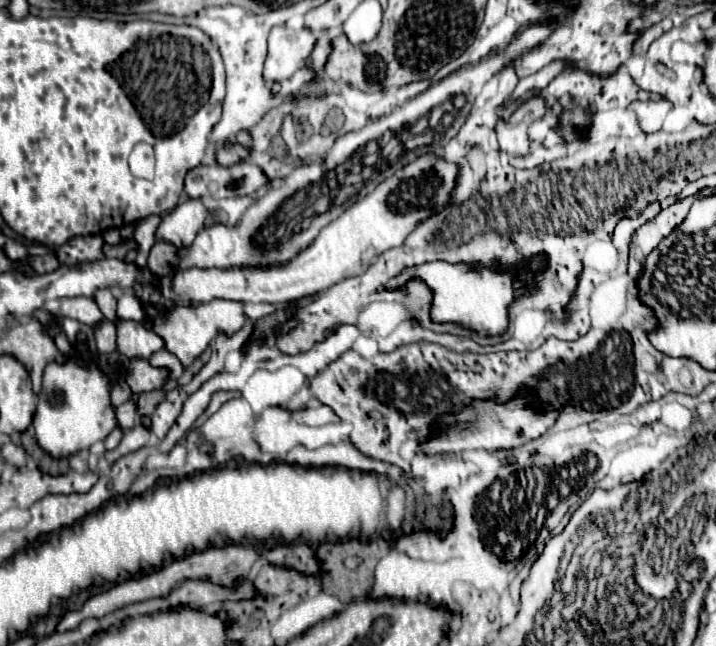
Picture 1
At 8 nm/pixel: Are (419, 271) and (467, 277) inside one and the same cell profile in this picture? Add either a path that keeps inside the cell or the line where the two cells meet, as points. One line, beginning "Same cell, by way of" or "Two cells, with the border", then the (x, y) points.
Same cell, by way of (443, 273)

